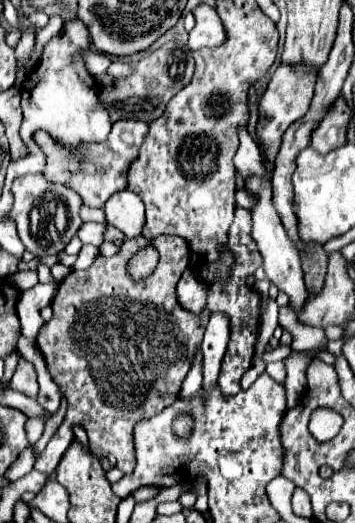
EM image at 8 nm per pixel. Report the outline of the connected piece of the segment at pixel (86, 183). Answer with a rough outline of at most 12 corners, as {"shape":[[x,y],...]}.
{"shape":[[116,121],[106,141],[72,151],[46,131],[34,141],[52,183],[100,209],[124,189],[148,123]]}

